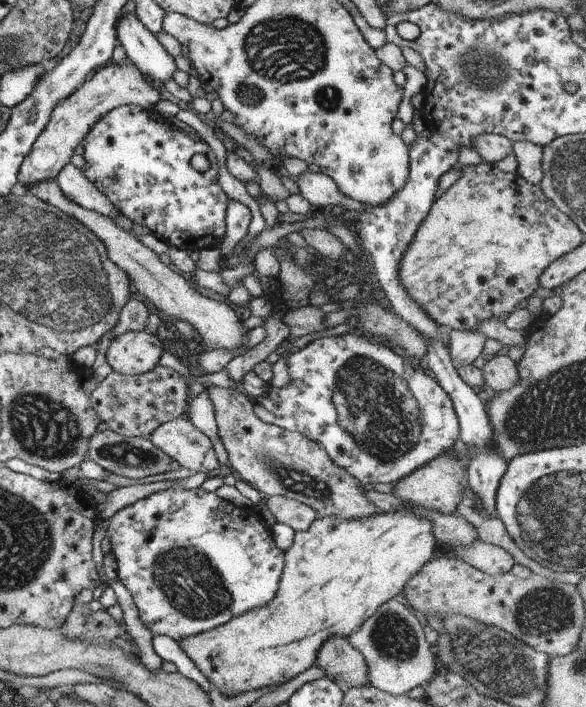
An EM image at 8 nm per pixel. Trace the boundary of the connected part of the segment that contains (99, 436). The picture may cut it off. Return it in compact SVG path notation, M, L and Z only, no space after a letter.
M96 431L96 434L92 435L92 440L88 441L88 459L92 459L110 473L134 479L136 482L141 478L170 472L171 463L174 461L154 446L148 437L124 437L112 431Z

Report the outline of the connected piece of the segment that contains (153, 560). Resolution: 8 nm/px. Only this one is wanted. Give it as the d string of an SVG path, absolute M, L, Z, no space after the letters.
M172 486L164 491L154 492L148 498L142 498L122 510L118 510L114 516L109 519L109 526L106 536L109 537L111 545L111 553L114 554L117 562L118 579L124 588L130 592L138 608L140 620L152 634L164 634L176 642L187 639L190 636L202 634L202 632L211 631L213 628L226 624L229 620L236 616L252 610L252 608L260 608L264 604L268 604L278 590L281 574L285 564L285 552L282 552L276 546L270 528L265 524L263 519L255 507L240 508L234 503L227 501L215 494L215 492L204 491L202 487L187 489L183 486Z

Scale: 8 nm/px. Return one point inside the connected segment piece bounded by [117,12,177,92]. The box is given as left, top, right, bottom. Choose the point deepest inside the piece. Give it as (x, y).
(142, 47)

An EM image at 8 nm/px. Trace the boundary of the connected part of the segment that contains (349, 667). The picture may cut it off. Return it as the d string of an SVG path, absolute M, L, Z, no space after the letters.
M328 636L320 646L315 664L344 689L360 688L369 682L365 656L344 636Z

